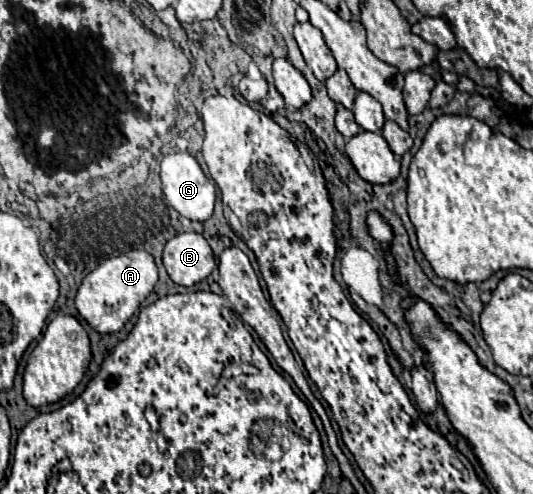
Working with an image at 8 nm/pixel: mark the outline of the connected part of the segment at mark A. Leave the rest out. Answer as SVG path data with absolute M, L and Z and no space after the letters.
M130 250L114 258L104 260L88 272L78 286L74 306L78 314L100 334L112 334L122 330L126 320L138 310L140 302L152 292L154 284L158 280L158 268L154 264L152 254L144 250Z

